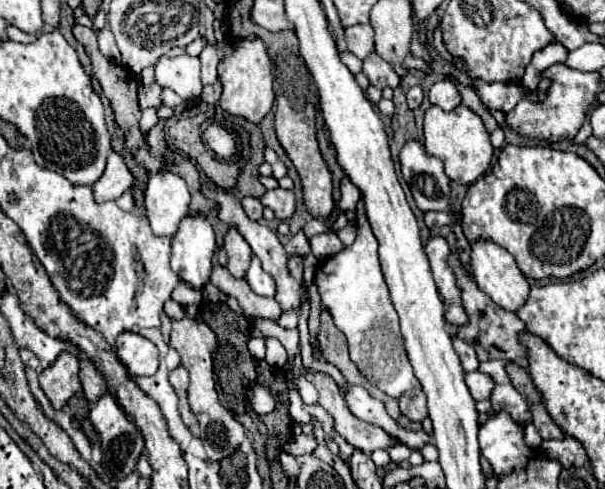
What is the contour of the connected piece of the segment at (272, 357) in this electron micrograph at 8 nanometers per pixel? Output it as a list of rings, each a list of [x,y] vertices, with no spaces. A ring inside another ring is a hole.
[[[264,337],[264,341],[266,341],[266,357],[264,357],[266,363],[274,367],[282,367],[284,361],[288,359],[288,353],[282,347],[282,343],[276,337]]]

